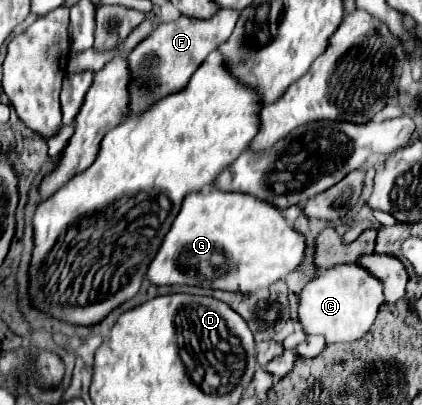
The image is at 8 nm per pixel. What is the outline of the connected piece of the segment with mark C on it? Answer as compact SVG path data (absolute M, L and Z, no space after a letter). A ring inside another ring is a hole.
M338 264L310 280L302 294L298 316L306 334L322 334L328 344L352 342L362 338L376 320L378 306L384 302L384 284L360 264Z

